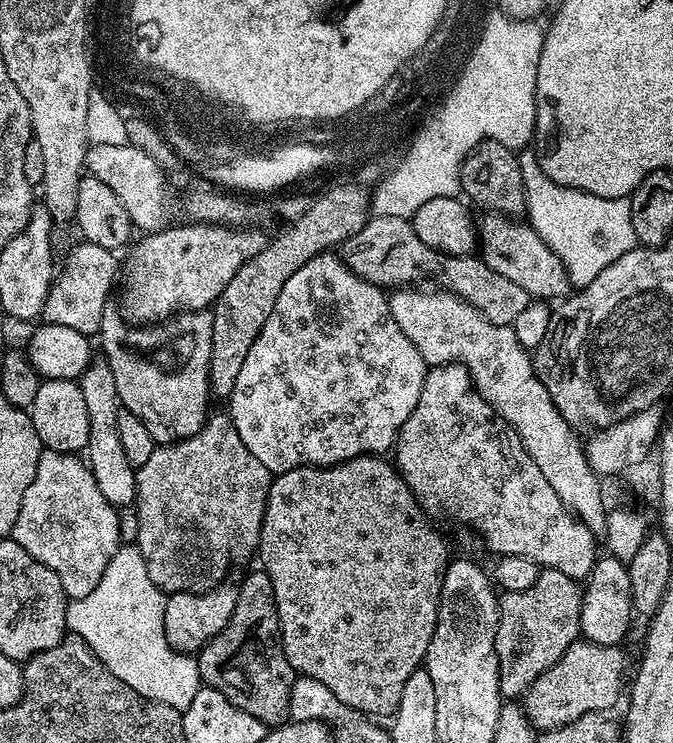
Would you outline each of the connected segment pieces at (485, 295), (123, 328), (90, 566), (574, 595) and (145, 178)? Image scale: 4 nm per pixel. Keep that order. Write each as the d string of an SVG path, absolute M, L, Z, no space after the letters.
M372 216L353 237L342 245L342 259L345 266L354 274L358 274L366 282L377 284L379 288L385 290L399 290L405 286L419 285L421 276L422 279L432 283L429 285L460 296L467 304L477 308L486 319L495 324L511 326L514 318L518 318L518 314L522 314L522 310L526 310L526 306L530 303L530 298L526 290L522 290L522 286L517 286L516 283L510 282L510 278L502 278L502 274L490 270L490 266L486 266L483 259L472 254L447 256L445 252L435 252L433 248L426 246L426 242L422 242L422 238L414 234L414 226L408 218Z
M110 302L102 310L102 322L98 341L103 359L107 360L110 370L114 370L114 386L118 386L121 408L130 410L150 430L157 446L177 444L179 440L198 434L207 424L210 415L208 400L208 371L210 370L210 342L212 341L212 313L185 312L163 322L147 326L130 326L123 312L115 303Z
M44 450L38 458L34 482L30 482L26 489L26 498L22 498L22 510L18 510L18 522L14 522L11 539L16 540L26 554L42 562L42 566L58 574L58 582L62 582L62 590L69 600L86 598L86 594L90 594L90 590L102 582L106 566L110 566L110 560L122 547L119 514L118 508L103 497L92 469L79 455Z
M546 568L541 571L534 586L527 590L505 592L499 597L500 617L496 631L496 653L500 675L500 695L504 698L520 698L537 678L576 640L580 635L580 611L582 610L582 588L574 578L560 570Z
M129 143L122 146L92 144L84 162L90 175L98 178L98 182L106 182L106 186L110 186L114 194L118 194L118 202L126 206L126 214L141 233L159 232L161 228L169 227L172 196L168 193L167 182L164 181L166 172L149 154Z

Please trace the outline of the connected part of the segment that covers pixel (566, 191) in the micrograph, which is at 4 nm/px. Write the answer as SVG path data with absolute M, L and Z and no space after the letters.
M521 151L519 157L526 194L526 223L542 242L546 242L546 246L550 246L550 250L554 250L554 254L558 254L562 266L566 266L569 285L585 288L602 274L602 270L606 270L606 266L610 266L610 262L637 247L629 197L598 198L577 188L567 188L548 177L535 151Z

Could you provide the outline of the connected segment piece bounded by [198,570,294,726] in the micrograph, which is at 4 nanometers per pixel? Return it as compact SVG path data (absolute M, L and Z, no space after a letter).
M262 570L252 572L238 584L238 602L230 622L198 653L200 679L222 694L238 710L254 714L265 726L279 726L289 719L290 690L294 673L280 645L280 623L274 590Z

